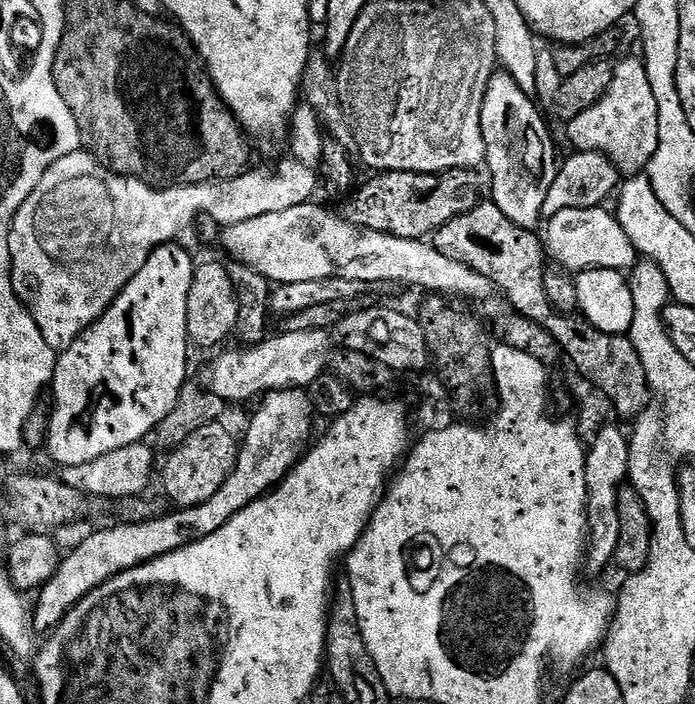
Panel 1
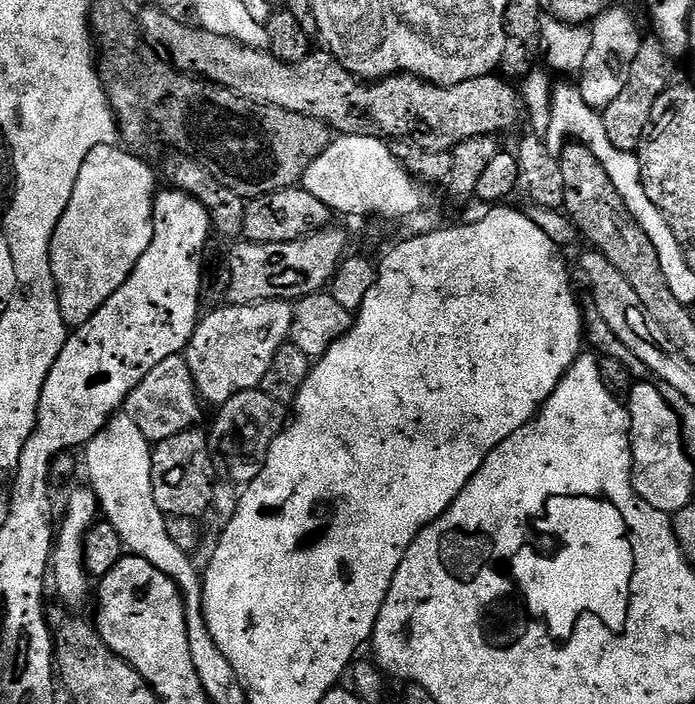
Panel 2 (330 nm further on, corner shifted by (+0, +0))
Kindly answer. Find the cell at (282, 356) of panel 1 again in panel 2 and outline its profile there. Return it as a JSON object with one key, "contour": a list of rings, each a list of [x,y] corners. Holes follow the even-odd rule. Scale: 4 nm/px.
{"contour":[[[178,355],[166,358],[166,362],[158,362],[158,366],[154,366],[138,386],[134,386],[123,411],[134,418],[144,437],[157,445],[166,438],[174,438],[174,434],[195,429],[199,425],[196,423],[200,420],[200,404],[202,397],[196,390],[196,379],[192,377],[188,361],[183,355]]]}

